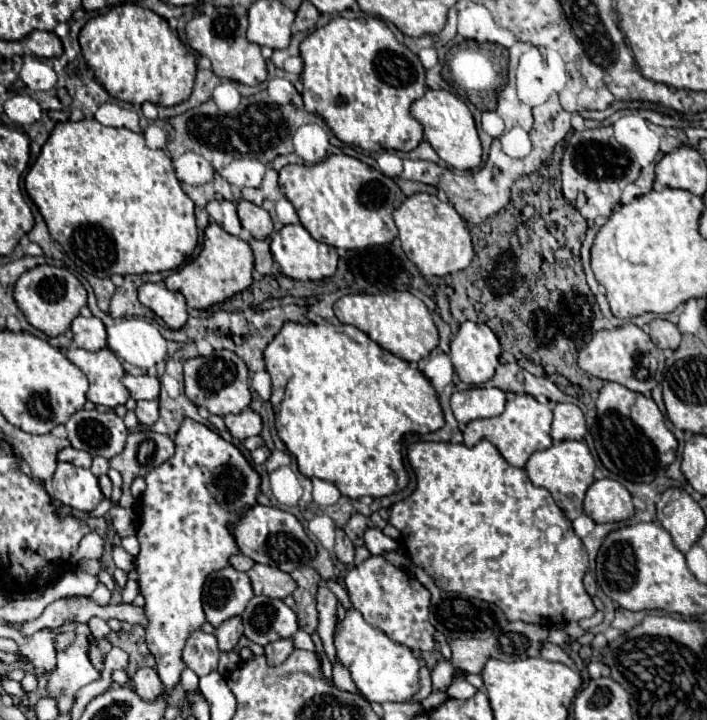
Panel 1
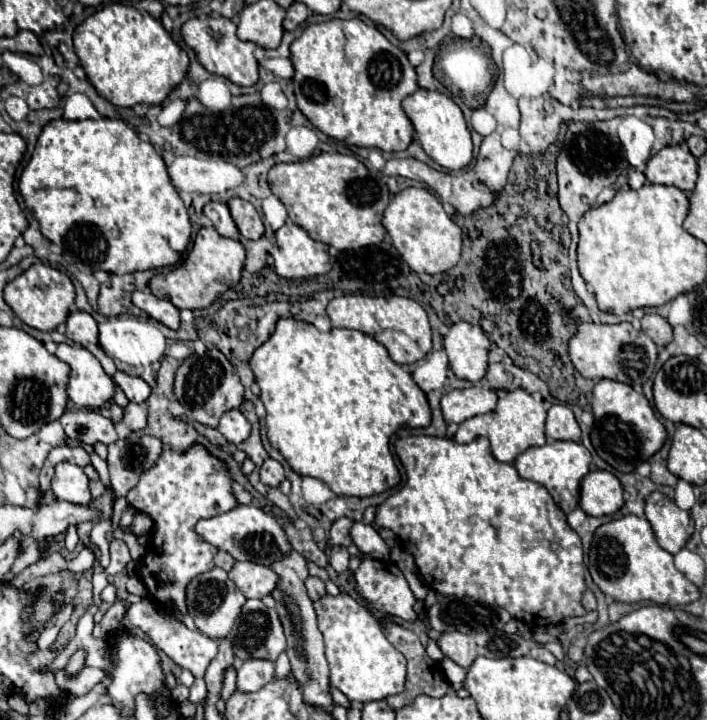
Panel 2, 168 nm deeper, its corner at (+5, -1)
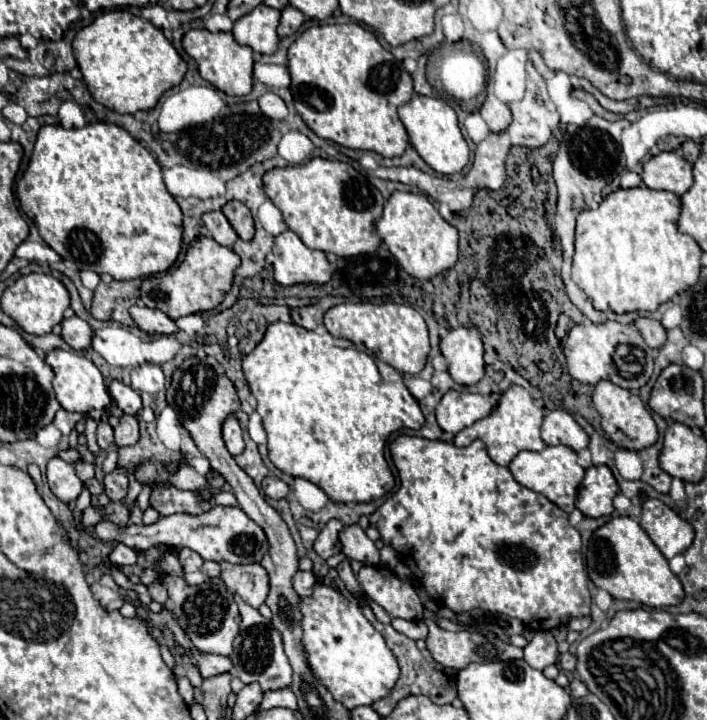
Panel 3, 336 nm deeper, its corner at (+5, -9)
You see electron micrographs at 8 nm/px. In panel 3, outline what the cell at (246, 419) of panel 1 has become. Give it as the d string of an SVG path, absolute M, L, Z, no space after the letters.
M228 416L224 426L222 426L222 436L226 442L226 448L232 456L238 456L244 452L244 436L242 436L242 428L238 424L238 420L234 416Z

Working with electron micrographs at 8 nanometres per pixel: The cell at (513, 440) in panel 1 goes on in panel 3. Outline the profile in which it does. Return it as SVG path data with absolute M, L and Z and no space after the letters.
M510 386L502 396L498 406L494 408L494 412L478 422L474 422L472 426L464 428L462 432L456 434L454 444L456 446L470 446L474 440L482 440L488 448L488 456L500 464L500 466L508 466L512 462L512 458L522 452L522 450L532 450L538 452L542 450L546 444L540 438L540 426L544 420L544 410L538 408L534 404L534 398L522 388L522 386Z

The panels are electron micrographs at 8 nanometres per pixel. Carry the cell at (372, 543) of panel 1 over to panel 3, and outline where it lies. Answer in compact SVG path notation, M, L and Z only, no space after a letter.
M358 524L344 528L344 532L340 534L340 544L342 544L342 552L352 560L370 566L376 566L380 562L376 544L366 536L366 532Z

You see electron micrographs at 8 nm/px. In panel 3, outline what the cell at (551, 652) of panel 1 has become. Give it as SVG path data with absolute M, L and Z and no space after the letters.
M540 630L536 632L536 636L530 640L530 644L524 648L524 660L536 668L536 670L544 670L550 664L558 662L558 644L556 638L552 636L552 632L548 630Z

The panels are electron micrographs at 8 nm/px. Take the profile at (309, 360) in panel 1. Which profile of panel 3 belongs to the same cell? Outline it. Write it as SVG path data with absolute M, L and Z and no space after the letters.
M274 322L274 324L268 326L268 330L264 334L264 340L248 356L244 356L242 370L244 370L244 376L248 380L248 386L254 394L254 398L258 402L256 412L262 416L262 424L264 424L264 430L268 434L268 456L270 456L270 460L276 468L280 468L284 474L290 474L294 478L304 478L304 480L316 482L316 486L320 486L332 502L344 502L344 504L346 502L358 502L358 504L360 502L372 502L376 498L382 498L384 494L388 494L394 488L394 476L392 476L392 472L388 468L388 462L384 458L386 440L396 430L402 430L402 428L420 430L424 426L424 414L418 406L418 400L410 394L410 390L406 388L404 378L398 370L394 370L392 366L372 358L364 350L358 350L354 343L349 340L334 338L328 332L318 334L316 331L306 330L298 324L286 324L286 322Z

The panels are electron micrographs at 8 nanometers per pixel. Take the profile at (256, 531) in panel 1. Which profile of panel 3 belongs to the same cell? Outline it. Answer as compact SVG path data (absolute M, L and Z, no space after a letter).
M214 506L210 512L200 516L190 514L172 514L166 518L160 518L152 526L116 526L110 520L102 520L94 526L94 534L100 540L114 540L122 542L134 550L146 550L150 546L170 546L180 548L186 546L190 550L196 550L204 560L214 562L230 562L230 564L260 564L264 554L268 554L268 538L264 530L246 516L246 512L238 506Z

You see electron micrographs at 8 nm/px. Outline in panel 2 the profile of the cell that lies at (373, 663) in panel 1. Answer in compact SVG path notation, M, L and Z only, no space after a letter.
M340 592L338 596L322 596L314 602L318 628L324 634L326 658L330 664L330 684L338 688L350 702L384 700L386 696L400 694L406 678L406 658L388 642L378 620L366 606Z

